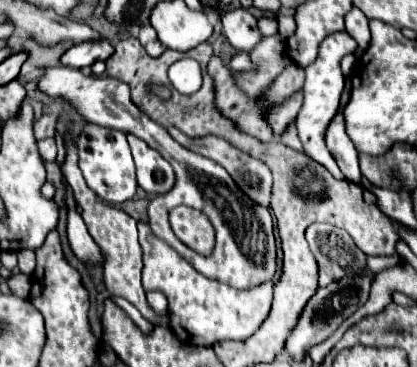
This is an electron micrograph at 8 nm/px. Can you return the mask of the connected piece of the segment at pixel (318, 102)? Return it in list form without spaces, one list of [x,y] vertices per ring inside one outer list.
[[[338,32],[338,34],[330,34],[322,46],[320,46],[320,56],[314,64],[304,68],[306,74],[306,82],[304,82],[304,104],[298,112],[296,118],[296,126],[298,126],[298,136],[302,140],[302,146],[306,150],[306,154],[310,158],[314,158],[318,164],[322,164],[336,180],[344,180],[344,174],[340,172],[336,160],[332,158],[324,136],[326,136],[326,128],[332,122],[336,110],[338,110],[338,102],[340,102],[340,92],[344,88],[344,76],[342,70],[338,66],[338,62],[342,60],[342,54],[354,54],[356,50],[356,42],[352,40],[352,36],[348,32]]]

